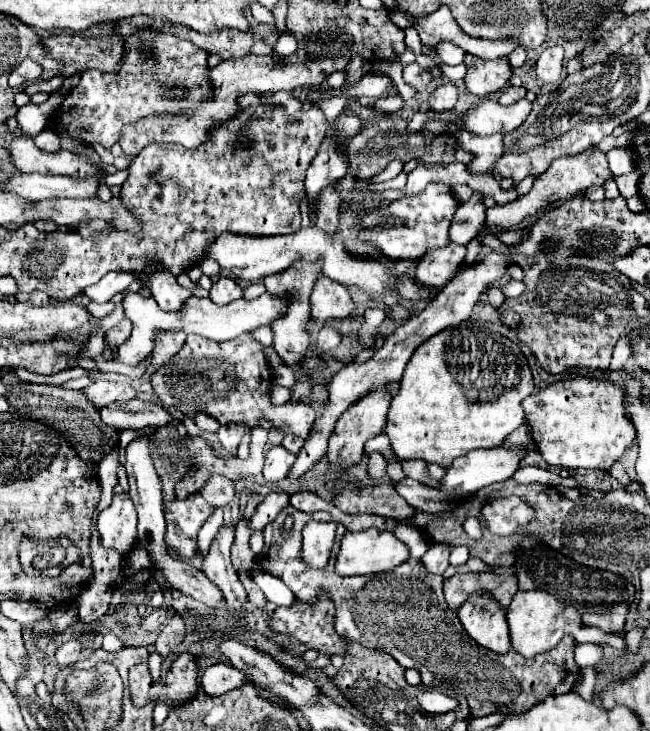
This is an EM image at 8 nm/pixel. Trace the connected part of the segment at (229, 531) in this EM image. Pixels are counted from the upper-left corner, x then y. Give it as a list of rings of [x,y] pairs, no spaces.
[[[235,525],[223,527],[219,529],[219,533],[215,535],[209,553],[205,555],[203,561],[203,573],[217,583],[217,587],[225,593],[227,605],[231,611],[245,611],[245,601],[247,601],[247,593],[243,589],[243,583],[239,581],[237,573],[233,571],[231,559],[229,559],[229,549],[235,541]]]

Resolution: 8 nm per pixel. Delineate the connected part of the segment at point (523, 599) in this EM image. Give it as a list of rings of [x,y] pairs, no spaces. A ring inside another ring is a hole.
[[[517,591],[513,601],[507,609],[507,623],[509,623],[509,637],[511,645],[523,657],[535,657],[543,651],[553,649],[565,635],[577,637],[577,643],[595,643],[595,645],[609,645],[616,649],[625,648],[623,634],[603,633],[597,627],[589,627],[581,621],[581,613],[567,603],[557,601],[553,595],[545,591]]]

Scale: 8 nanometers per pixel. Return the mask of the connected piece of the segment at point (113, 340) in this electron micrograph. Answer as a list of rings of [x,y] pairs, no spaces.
[[[123,319],[119,325],[115,325],[115,327],[105,335],[105,343],[109,345],[109,349],[115,349],[115,347],[119,347],[121,343],[127,341],[129,333],[131,333],[131,325],[129,325],[129,321]]]

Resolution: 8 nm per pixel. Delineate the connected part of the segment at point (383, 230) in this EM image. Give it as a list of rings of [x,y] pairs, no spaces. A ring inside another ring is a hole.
[[[431,183],[419,195],[409,195],[401,201],[393,201],[363,215],[357,223],[357,235],[361,241],[377,245],[383,251],[385,259],[419,259],[431,249],[449,245],[449,221],[453,219],[455,209],[457,201],[451,189],[441,183]]]

